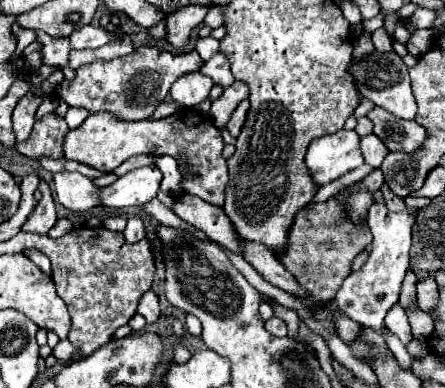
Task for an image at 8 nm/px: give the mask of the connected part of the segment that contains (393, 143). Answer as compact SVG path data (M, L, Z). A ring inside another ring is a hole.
M379 106L367 114L375 128L373 132L385 142L391 152L415 152L427 140L427 130L415 120L401 120L381 110Z

